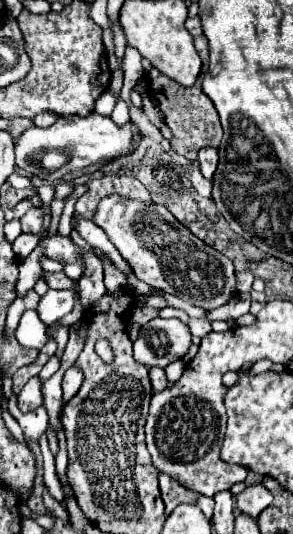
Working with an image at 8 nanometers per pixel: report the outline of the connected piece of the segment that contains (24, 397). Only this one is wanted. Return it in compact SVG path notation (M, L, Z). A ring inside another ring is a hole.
M30 378L28 384L20 390L18 394L18 406L22 412L30 412L36 406L42 404L42 392L40 392L40 380L38 378Z

